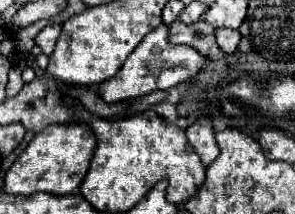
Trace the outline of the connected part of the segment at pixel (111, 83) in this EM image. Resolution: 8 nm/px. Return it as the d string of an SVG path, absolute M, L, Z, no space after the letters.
M167 25L155 27L141 41L141 45L137 45L137 49L127 57L127 61L119 69L119 73L99 85L97 91L99 91L99 95L105 103L119 103L119 101L125 101L125 99L143 97L143 95L147 95L151 91L157 91L157 89L175 87L179 83L185 83L185 81L193 79L201 69L205 69L207 59L197 49L193 49L191 45L173 45L173 43L169 43L167 35L169 35Z

